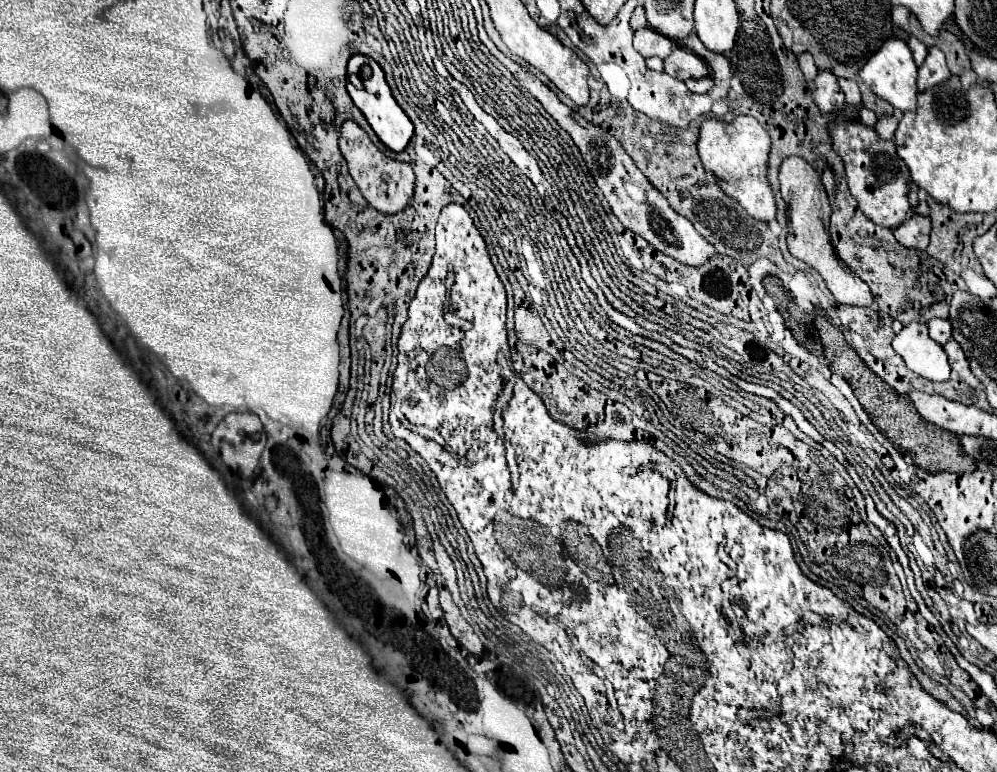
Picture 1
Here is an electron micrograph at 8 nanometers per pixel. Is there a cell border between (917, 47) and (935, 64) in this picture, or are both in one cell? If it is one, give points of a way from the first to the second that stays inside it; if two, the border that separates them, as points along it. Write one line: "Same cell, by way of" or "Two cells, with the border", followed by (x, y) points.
Two cells, with the border (918, 68), (921, 67), (921, 65), (923, 65), (923, 61), (925, 61), (925, 57), (927, 57), (927, 53), (929, 53), (929, 48)

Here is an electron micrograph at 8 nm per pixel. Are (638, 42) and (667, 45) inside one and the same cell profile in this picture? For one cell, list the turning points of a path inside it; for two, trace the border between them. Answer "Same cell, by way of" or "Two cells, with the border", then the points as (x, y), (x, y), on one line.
Same cell, by way of (652, 50)

